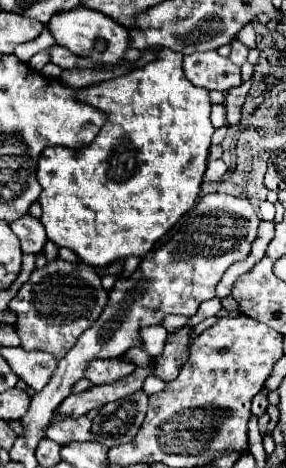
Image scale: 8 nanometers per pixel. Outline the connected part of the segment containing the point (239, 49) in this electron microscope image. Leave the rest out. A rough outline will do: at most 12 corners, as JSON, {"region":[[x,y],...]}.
{"region":[[235,41],[229,59],[237,67],[247,61],[247,49]]}

